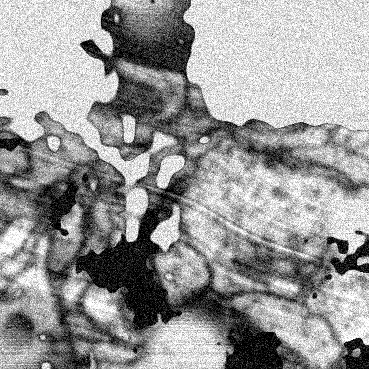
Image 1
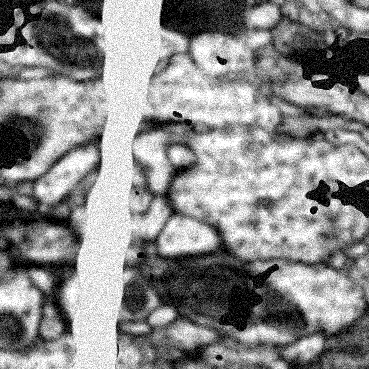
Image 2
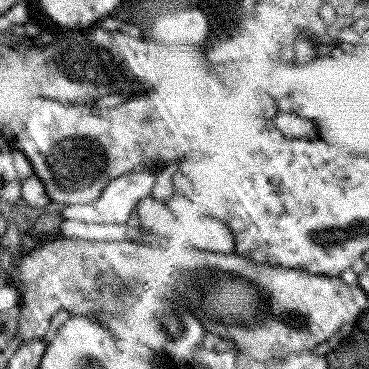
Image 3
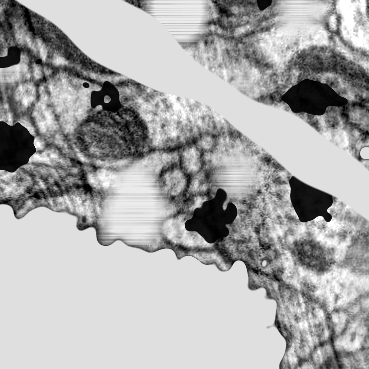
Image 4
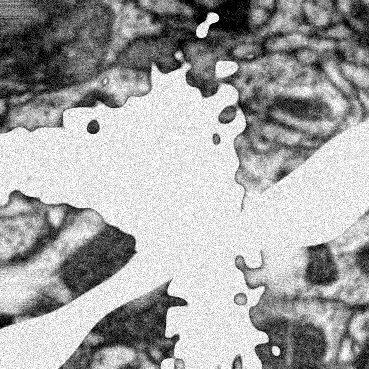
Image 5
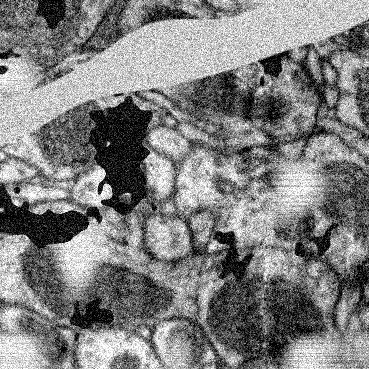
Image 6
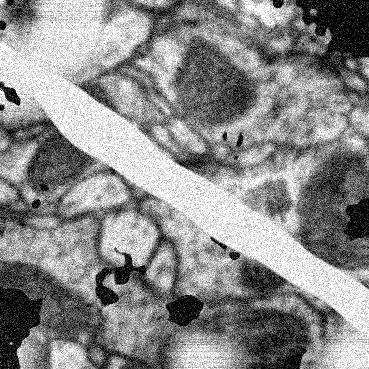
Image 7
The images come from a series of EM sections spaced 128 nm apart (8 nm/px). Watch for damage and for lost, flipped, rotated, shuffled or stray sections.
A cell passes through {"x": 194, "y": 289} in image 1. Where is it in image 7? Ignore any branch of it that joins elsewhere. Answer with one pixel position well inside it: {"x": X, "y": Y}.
{"x": 125, "y": 234}

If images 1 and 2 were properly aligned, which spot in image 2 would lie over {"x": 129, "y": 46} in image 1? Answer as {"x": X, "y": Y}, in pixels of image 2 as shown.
{"x": 85, "y": 15}

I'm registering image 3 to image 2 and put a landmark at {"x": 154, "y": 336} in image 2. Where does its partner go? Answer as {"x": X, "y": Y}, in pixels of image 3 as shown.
{"x": 194, "y": 354}

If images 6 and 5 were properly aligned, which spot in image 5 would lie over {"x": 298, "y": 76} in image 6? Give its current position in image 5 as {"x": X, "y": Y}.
{"x": 317, "y": 80}

